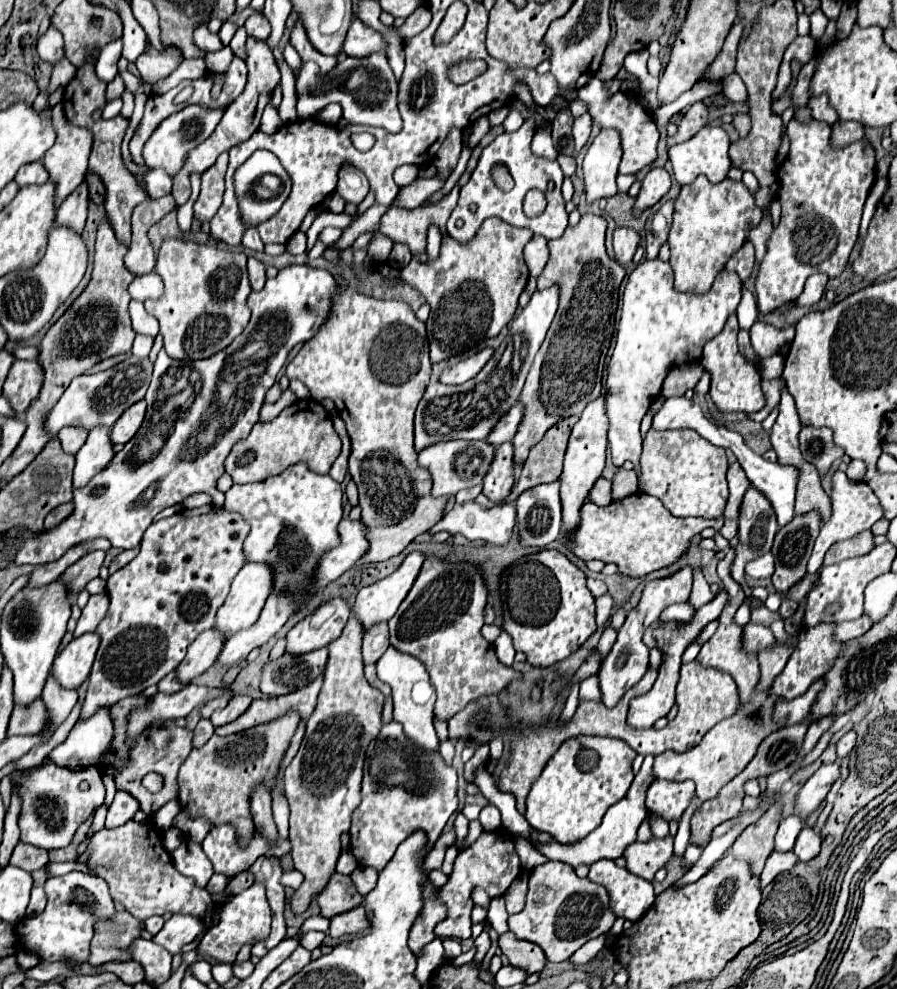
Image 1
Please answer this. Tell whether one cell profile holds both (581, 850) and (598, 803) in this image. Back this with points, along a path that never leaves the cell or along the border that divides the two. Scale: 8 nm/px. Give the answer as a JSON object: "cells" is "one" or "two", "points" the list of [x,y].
{"cells":"two","points":[[563,844],[575,843],[577,840],[581,840],[581,838],[585,838],[585,836],[594,832],[601,825],[607,810],[618,802]]}

